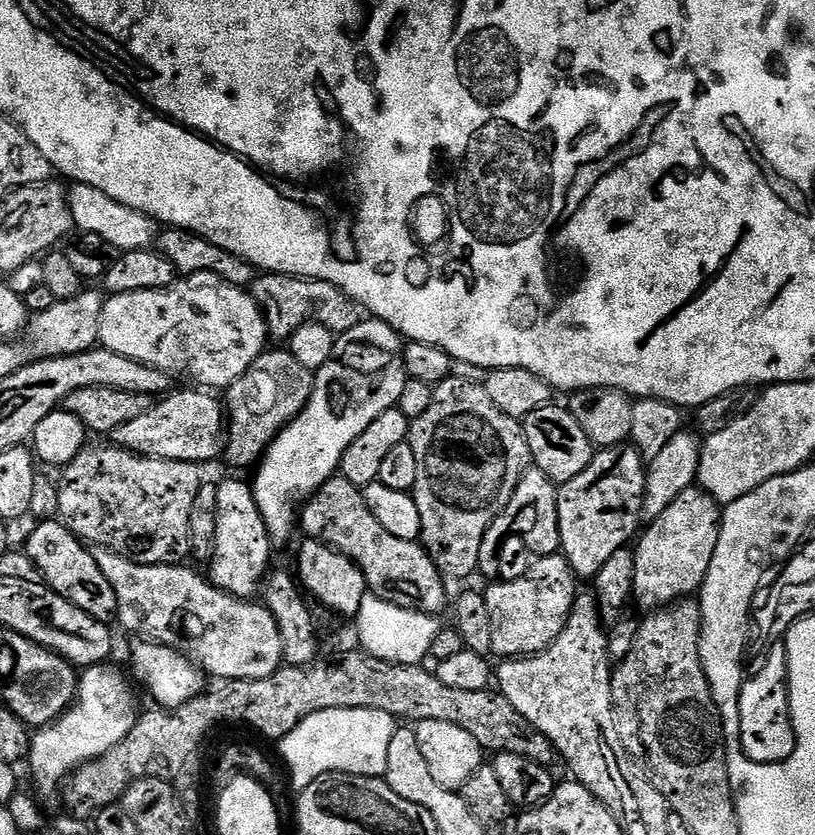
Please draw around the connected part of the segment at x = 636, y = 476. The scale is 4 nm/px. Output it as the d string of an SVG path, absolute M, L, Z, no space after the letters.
M628 442L599 449L578 478L559 485L556 497L560 552L581 581L595 581L598 570L606 566L614 550L625 547L628 539L641 531L645 494L646 461Z

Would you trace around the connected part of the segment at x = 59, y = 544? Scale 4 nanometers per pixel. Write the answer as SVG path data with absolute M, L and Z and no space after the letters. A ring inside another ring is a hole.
M56 518L39 521L35 526L37 528L28 536L26 555L31 558L33 566L40 571L44 583L49 584L62 598L78 606L78 610L86 610L90 618L111 625L116 620L118 598L106 574L98 570L98 562L94 562L85 541L75 536Z

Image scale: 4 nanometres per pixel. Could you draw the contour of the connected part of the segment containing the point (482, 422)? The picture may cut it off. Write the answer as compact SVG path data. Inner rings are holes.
M449 378L433 387L429 409L411 421L410 432L410 443L418 458L418 482L411 493L422 517L419 543L430 554L441 576L449 581L464 580L479 569L482 538L486 538L486 530L506 510L518 482L530 467L523 423L510 418L510 414L502 414L490 402L483 384Z

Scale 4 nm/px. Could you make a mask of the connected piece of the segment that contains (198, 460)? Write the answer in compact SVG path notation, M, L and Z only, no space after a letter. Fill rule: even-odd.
M192 390L196 392L173 391L167 398L153 403L142 418L134 418L134 422L126 422L126 426L118 426L110 433L110 440L117 448L125 448L136 456L149 456L155 460L181 460L197 466L204 466L207 460L221 459L226 439L226 408L215 400L208 390Z

